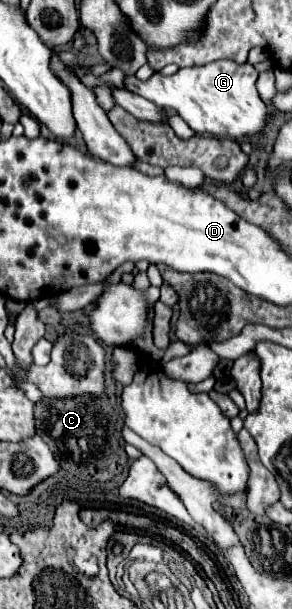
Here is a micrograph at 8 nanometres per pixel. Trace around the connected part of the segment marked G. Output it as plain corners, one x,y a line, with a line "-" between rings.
217,60
199,68
181,68
173,76
155,72
149,80
141,82
135,76
127,76
123,88
135,92
165,110
175,110
195,134
211,134
217,138
243,138
259,134
265,126
267,108
257,94
255,80
259,72
251,64
237,64
233,60

